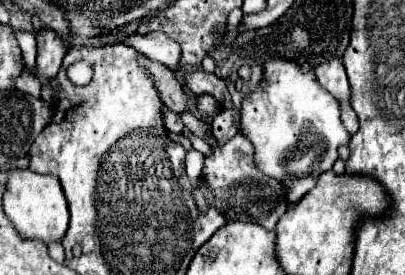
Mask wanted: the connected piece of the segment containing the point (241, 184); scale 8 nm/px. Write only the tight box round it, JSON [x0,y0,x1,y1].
[202,134,286,230]

